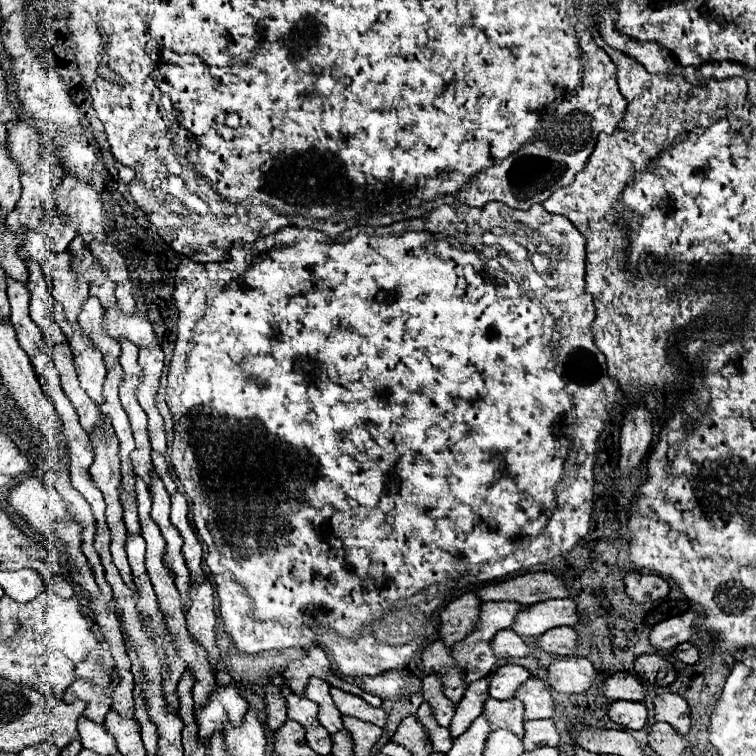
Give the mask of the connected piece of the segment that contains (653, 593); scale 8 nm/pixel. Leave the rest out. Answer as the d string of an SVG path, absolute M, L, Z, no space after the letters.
M626 574L624 578L626 592L632 596L634 602L650 602L650 600L660 600L666 598L670 592L670 584L658 576L658 574Z

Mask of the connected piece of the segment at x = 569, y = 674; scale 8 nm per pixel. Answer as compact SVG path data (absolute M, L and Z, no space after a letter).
M582 656L558 658L548 666L548 684L564 694L582 694L592 688L596 674L592 662Z

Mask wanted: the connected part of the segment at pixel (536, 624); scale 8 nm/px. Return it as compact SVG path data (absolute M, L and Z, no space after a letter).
M572 598L566 600L546 600L526 606L512 630L522 638L538 638L544 632L560 626L576 626L580 622L578 606Z

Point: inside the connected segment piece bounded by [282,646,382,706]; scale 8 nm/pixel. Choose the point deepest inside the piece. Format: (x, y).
(315, 663)

